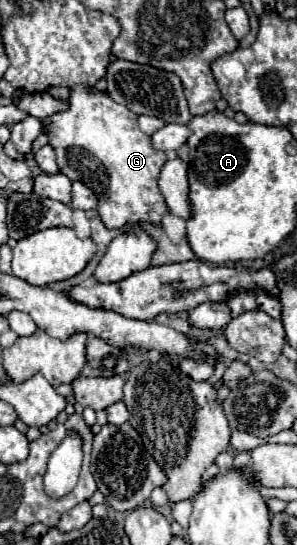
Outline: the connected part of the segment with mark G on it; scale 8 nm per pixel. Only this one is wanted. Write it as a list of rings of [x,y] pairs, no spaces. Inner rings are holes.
[[[75,86],[71,88],[71,96],[67,100],[69,100],[69,110],[53,114],[49,126],[49,144],[57,154],[59,170],[71,180],[79,180],[87,184],[91,192],[95,192],[99,218],[109,230],[127,228],[131,224],[141,224],[141,222],[161,226],[161,220],[169,212],[169,208],[159,192],[157,178],[161,166],[167,162],[167,154],[155,150],[151,138],[139,130],[137,114],[133,114],[127,106],[111,100],[105,92],[93,94],[85,86]]]

